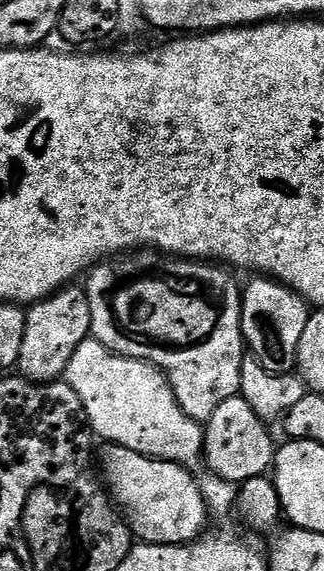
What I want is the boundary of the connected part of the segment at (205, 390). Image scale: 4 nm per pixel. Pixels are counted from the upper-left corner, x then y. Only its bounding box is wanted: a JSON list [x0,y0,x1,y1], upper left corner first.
[85,248,245,423]

